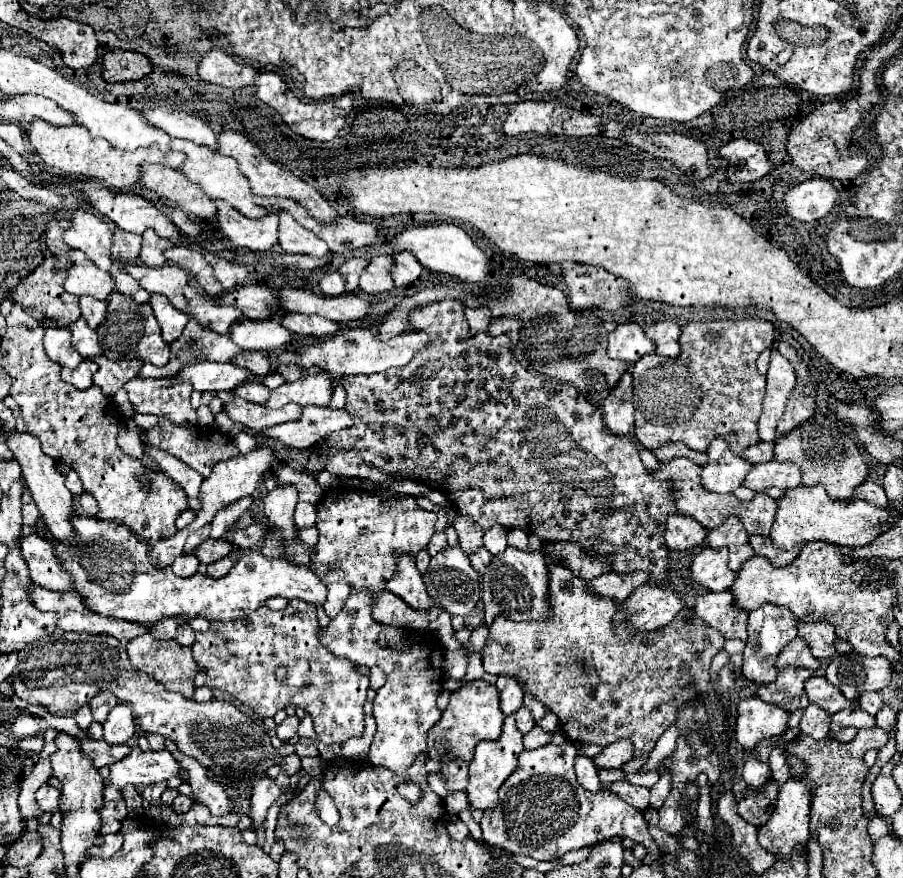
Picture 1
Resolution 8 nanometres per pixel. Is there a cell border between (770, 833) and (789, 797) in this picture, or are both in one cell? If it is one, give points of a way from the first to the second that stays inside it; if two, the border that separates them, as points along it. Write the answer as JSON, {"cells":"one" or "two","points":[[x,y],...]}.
{"cells":"one","points":[[772,835]]}

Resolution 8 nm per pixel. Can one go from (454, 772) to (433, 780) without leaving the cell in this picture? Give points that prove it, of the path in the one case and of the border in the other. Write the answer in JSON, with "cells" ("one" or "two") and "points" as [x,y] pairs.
{"cells":"two","points":[[438,772],[445,779],[447,794]]}

